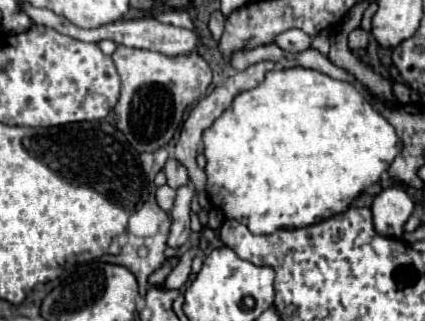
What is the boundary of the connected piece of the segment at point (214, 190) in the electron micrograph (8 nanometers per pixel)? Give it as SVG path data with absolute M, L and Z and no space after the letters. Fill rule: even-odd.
M302 68L268 72L262 84L258 84L256 88L246 90L246 92L242 92L242 94L238 94L234 98L230 108L226 108L222 112L222 116L216 118L214 124L204 131L202 141L204 155L208 160L205 173L208 176L208 198L210 198L212 206L220 210L226 218L234 218L234 220L246 224L250 228L250 232L254 232L254 234L272 234L272 232L276 232L280 228L304 228L304 226L318 224L318 222L322 222L326 218L330 218L332 214L344 212L364 188L368 188L374 182L378 182L378 178L388 170L390 162L402 150L402 140L396 136L394 126L390 126L390 122L386 122L386 118L382 118L370 106L370 102L366 100L366 96L360 90L356 90L350 82L334 80L334 78L330 78L330 76L326 76L322 72L302 70Z

